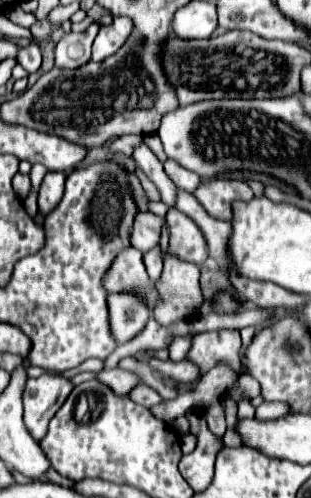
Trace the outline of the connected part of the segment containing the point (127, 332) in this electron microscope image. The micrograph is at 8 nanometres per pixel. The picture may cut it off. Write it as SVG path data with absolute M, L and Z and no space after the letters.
M109 294L109 318L117 344L137 336L149 316L149 308L131 294Z

